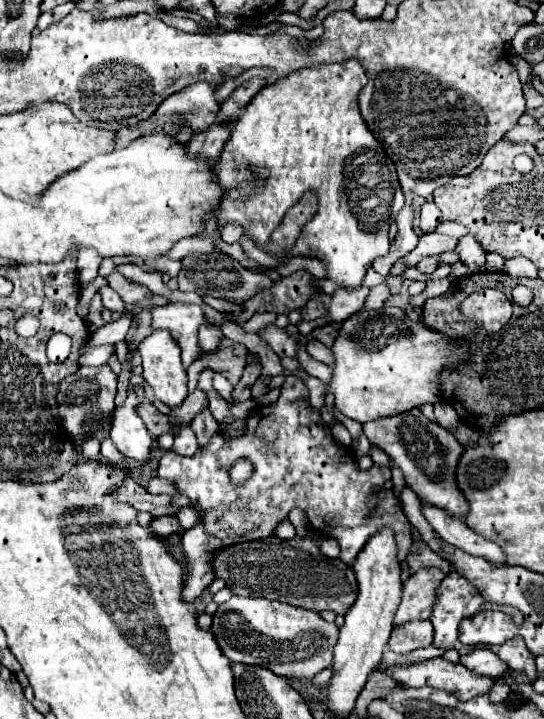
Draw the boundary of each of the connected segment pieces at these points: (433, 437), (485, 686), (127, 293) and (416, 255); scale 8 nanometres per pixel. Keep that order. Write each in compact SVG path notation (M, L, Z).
M412 409L412 411L406 411L396 417L368 421L362 425L362 429L364 429L366 437L370 439L370 443L384 449L390 455L392 463L404 471L406 485L422 501L426 501L434 507L440 507L448 513L454 513L456 517L460 517L460 521L464 521L468 503L466 503L464 495L460 495L460 489L454 479L456 461L460 459L462 447L450 431L428 421L420 409Z
M442 657L422 661L416 665L400 665L400 667L388 667L386 673L396 677L402 685L408 687L434 687L444 689L458 697L460 701L468 701L478 695L490 693L490 689L496 685L496 679L478 675L470 669L466 669L462 663L450 663Z
M116 271L110 273L110 275L106 277L106 281L108 281L108 285L122 297L124 303L136 303L136 301L142 301L144 297L150 297L148 287L130 283L130 281L126 281L126 279L124 279L120 273L116 273Z
M430 233L430 235L420 237L418 247L416 247L412 253L408 253L408 255L404 257L404 261L406 261L406 265L414 267L414 265L416 265L418 261L422 261L424 257L452 251L456 245L458 245L458 239L456 239L456 237L448 237L448 235L440 235L440 233Z

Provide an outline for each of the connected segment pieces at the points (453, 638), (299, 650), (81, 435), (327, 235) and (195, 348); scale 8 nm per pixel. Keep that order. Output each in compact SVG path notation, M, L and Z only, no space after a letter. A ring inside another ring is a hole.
M452 571L440 585L438 589L438 599L436 599L436 605L434 605L434 611L432 611L432 625L434 625L434 645L436 647L442 647L442 649L456 649L460 655L468 655L472 653L476 647L468 647L468 645L462 645L460 639L458 639L458 625L464 617L470 617L478 611L486 611L486 609L496 609L496 611L502 611L506 615L512 615L512 621L516 625L522 625L522 613L518 609L512 609L508 605L496 605L496 603L488 603L488 601L482 601L482 595L480 591L466 579L462 577L460 573Z
M238 597L218 605L212 633L222 653L234 663L260 665L280 677L314 677L334 659L338 625L324 621L316 611L268 601L262 597Z
M100 365L100 367L80 367L78 373L68 375L60 383L58 391L58 403L60 403L60 413L62 413L62 423L64 429L68 431L70 439L76 443L76 449L80 453L80 445L84 439L96 437L102 441L108 437L108 421L112 421L112 409L114 409L114 397L116 397L116 383L118 377L110 369L110 365Z
M356 59L320 67L304 67L276 79L274 83L262 87L236 119L232 135L218 161L218 179L228 191L228 197L222 201L216 217L220 223L240 223L248 237L252 237L256 243L266 243L270 239L276 223L282 221L284 213L304 195L304 191L316 191L318 213L304 225L296 247L288 255L318 257L328 269L328 279L348 289L358 289L366 275L366 265L388 253L390 223L394 223L394 217L404 207L404 195L394 165L360 115L358 93L366 81L366 71ZM250 167L266 167L270 171L268 181L260 187L252 187L252 173L248 171Z
M168 303L164 307L154 309L152 327L166 327L170 331L172 339L182 349L182 363L188 369L192 361L200 357L198 329L204 321L206 317L198 305Z

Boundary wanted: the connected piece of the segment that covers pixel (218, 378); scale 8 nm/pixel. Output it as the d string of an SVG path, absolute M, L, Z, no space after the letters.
M220 373L214 375L214 389L216 389L226 401L232 399L232 383L230 383L224 375L220 375Z

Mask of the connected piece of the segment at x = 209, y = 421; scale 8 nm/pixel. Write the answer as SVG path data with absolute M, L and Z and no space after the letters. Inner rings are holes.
M210 411L198 415L198 417L190 423L190 427L192 427L192 431L194 431L196 437L198 437L198 449L204 449L204 447L210 443L212 435L216 435L216 433L220 431L220 425L218 425L218 421L212 417Z

